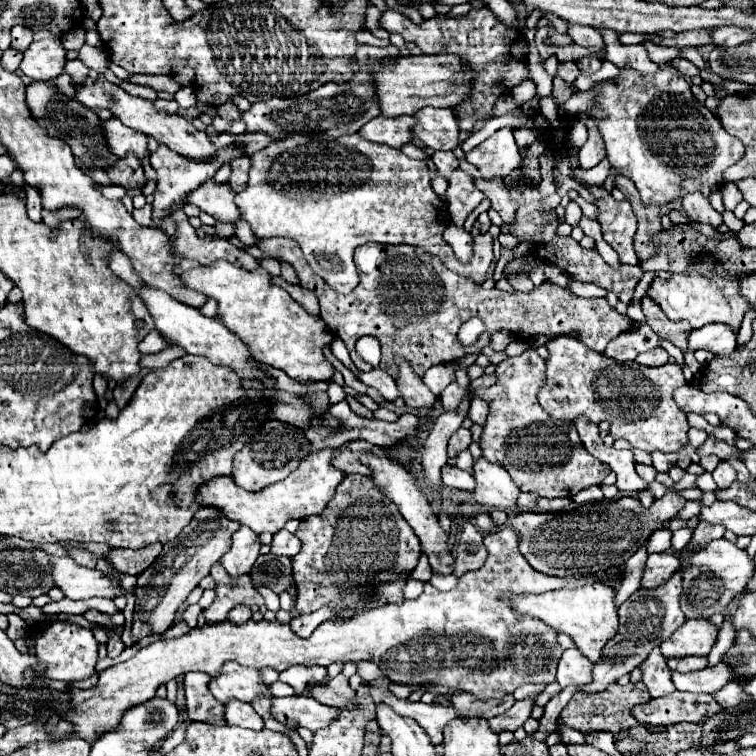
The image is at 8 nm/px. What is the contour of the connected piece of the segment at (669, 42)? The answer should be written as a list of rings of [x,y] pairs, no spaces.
[[[702,28],[696,30],[685,31],[677,33],[673,38],[663,39],[657,35],[647,35],[651,37],[651,41],[655,44],[667,47],[683,48],[684,46],[698,47],[701,45],[708,45],[712,43],[710,36],[713,28]]]

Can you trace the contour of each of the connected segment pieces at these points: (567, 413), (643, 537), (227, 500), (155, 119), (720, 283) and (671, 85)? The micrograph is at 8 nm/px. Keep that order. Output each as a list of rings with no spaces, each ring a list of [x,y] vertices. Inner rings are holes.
[[[567,335],[549,341],[547,349],[547,381],[539,391],[539,403],[551,417],[573,421],[585,415],[593,423],[609,421],[613,439],[627,439],[631,447],[647,453],[675,453],[689,443],[687,417],[673,401],[673,391],[687,383],[679,365],[645,367],[635,361],[619,363]]]
[[[667,491],[649,509],[643,509],[635,497],[621,497],[617,501],[585,503],[557,513],[517,513],[511,519],[511,527],[521,535],[521,555],[539,573],[547,575],[551,569],[559,569],[575,575],[597,575],[609,567],[623,567],[643,547],[649,535],[665,527],[665,521],[671,521],[683,505],[685,499],[677,491]]]
[[[321,449],[309,453],[287,479],[277,481],[269,487],[263,487],[261,491],[245,491],[235,485],[231,477],[217,477],[209,479],[209,483],[203,483],[201,489],[197,489],[197,503],[201,507],[215,507],[223,511],[223,515],[231,521],[237,521],[241,525],[251,527],[255,533],[275,533],[285,527],[289,519],[303,519],[307,515],[319,515],[327,503],[335,495],[335,487],[343,479],[341,471],[333,471],[331,457],[337,449]]]
[[[87,79],[85,85],[81,87],[75,87],[75,97],[79,103],[83,103],[85,107],[103,107],[103,109],[111,109],[111,113],[121,119],[123,125],[127,127],[133,127],[135,131],[141,131],[149,137],[155,137],[159,143],[167,145],[169,149],[173,149],[175,153],[179,155],[185,155],[187,159],[209,159],[209,155],[213,155],[215,147],[213,143],[209,141],[209,137],[205,133],[199,133],[191,121],[183,119],[181,115],[167,115],[163,111],[155,111],[153,109],[153,103],[147,101],[147,99],[139,99],[139,97],[133,97],[129,95],[127,91],[123,91],[119,85],[113,85],[113,83],[103,83],[103,81],[97,81],[93,83],[91,79]]]
[[[709,255],[707,259],[701,259],[691,267],[691,275],[673,275],[671,281],[655,279],[647,295],[657,301],[657,305],[665,311],[669,319],[687,321],[693,329],[699,329],[709,323],[725,323],[733,327],[733,331],[739,331],[743,315],[751,309],[739,291],[739,283],[735,279],[727,279],[725,269],[721,269],[721,263],[715,263]]]
[[[625,67],[619,71],[615,83],[603,81],[593,89],[597,93],[597,107],[591,111],[591,117],[599,123],[599,131],[607,145],[607,157],[617,173],[635,183],[641,193],[641,201],[647,205],[661,207],[683,199],[693,191],[709,197],[715,189],[721,189],[723,171],[743,157],[743,143],[737,137],[731,137],[721,127],[717,117],[695,99],[689,81],[685,81],[685,77],[673,67],[663,67],[651,75]]]

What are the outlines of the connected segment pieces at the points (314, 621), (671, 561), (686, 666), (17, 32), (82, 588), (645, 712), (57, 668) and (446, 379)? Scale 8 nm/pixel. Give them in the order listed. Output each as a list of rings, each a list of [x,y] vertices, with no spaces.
[[[323,607],[323,609],[319,609],[319,611],[313,611],[313,613],[309,613],[309,615],[297,615],[297,617],[293,617],[291,619],[291,629],[295,631],[295,635],[299,635],[299,637],[309,637],[321,623],[325,623],[325,621],[329,621],[331,617],[335,617],[337,615],[337,611],[335,609],[331,609],[331,607]]]
[[[653,553],[647,557],[647,569],[641,577],[641,589],[653,589],[673,577],[673,573],[681,567],[679,557],[671,553]]]
[[[681,657],[681,659],[669,659],[667,665],[671,671],[679,671],[679,673],[689,673],[689,671],[697,671],[697,669],[705,669],[707,667],[707,657]]]
[[[15,25],[13,29],[11,29],[11,47],[13,49],[17,49],[17,51],[27,51],[27,47],[31,45],[31,41],[33,41],[33,31],[29,29],[29,27],[23,27],[23,25]]]
[[[51,557],[51,575],[55,585],[69,599],[89,599],[89,597],[105,597],[115,599],[125,595],[119,579],[109,579],[109,575],[77,565],[71,557]]]
[[[675,691],[667,697],[651,699],[643,705],[633,707],[631,715],[641,723],[671,725],[671,723],[681,723],[681,721],[699,723],[705,717],[711,717],[719,711],[721,707],[715,703],[713,695]]]
[[[49,623],[35,631],[37,643],[37,657],[47,665],[45,677],[49,679],[63,679],[63,681],[81,681],[95,673],[97,663],[97,641],[91,629],[79,627],[75,623]]]
[[[443,363],[429,368],[422,380],[436,396],[439,396],[454,378],[455,369],[452,364]]]

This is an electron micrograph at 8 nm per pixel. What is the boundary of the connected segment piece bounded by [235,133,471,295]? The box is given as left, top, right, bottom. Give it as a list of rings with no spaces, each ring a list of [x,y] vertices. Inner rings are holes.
[[[307,135],[307,137],[291,137],[291,139],[283,139],[283,141],[275,141],[271,143],[269,147],[257,151],[253,157],[251,157],[251,171],[249,171],[249,185],[245,191],[237,193],[235,197],[235,203],[237,207],[243,211],[243,219],[251,225],[251,229],[255,231],[255,235],[259,239],[269,239],[269,237],[289,237],[289,239],[295,239],[303,253],[305,253],[305,259],[307,263],[311,265],[311,269],[321,275],[335,291],[341,291],[341,293],[351,293],[357,283],[359,283],[359,275],[355,273],[355,265],[353,265],[353,251],[355,247],[363,245],[363,243],[369,243],[369,241],[375,241],[375,243],[407,243],[407,245],[417,245],[417,247],[423,247],[425,251],[429,251],[431,255],[437,255],[447,269],[451,271],[457,271],[459,275],[471,275],[471,267],[461,263],[453,249],[445,243],[443,239],[443,229],[449,225],[449,213],[447,213],[447,203],[431,189],[430,171],[427,169],[427,163],[425,161],[415,161],[415,159],[409,159],[407,155],[403,155],[401,151],[397,149],[391,149],[391,147],[383,147],[383,145],[377,145],[377,143],[369,143],[367,139],[361,139],[361,135],[341,135],[337,139],[333,137],[327,137],[327,135]]]

